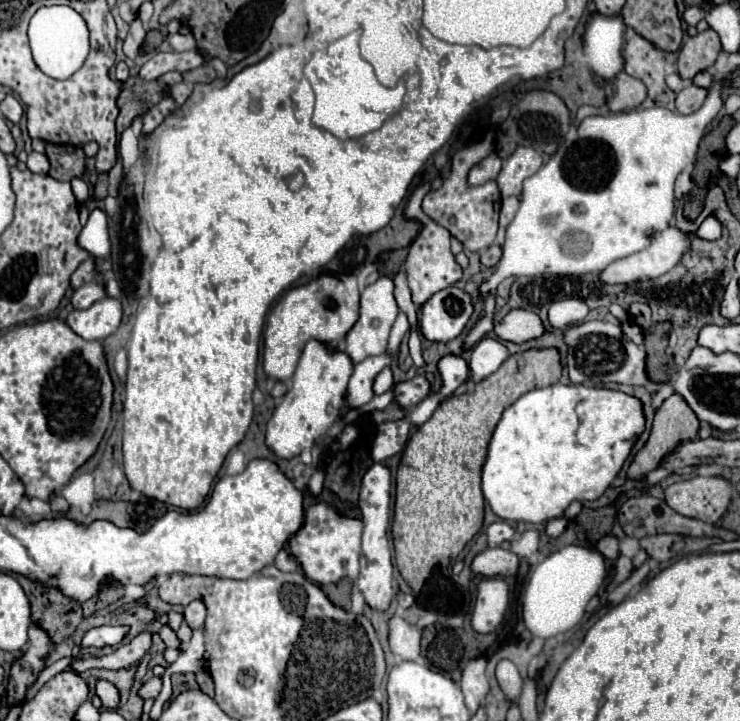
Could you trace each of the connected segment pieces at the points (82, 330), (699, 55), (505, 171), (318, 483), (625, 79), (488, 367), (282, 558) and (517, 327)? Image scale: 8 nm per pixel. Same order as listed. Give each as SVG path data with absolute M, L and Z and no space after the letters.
M102 298L86 310L72 310L66 322L84 340L104 340L122 322L122 304L118 298Z
M712 30L700 32L698 36L690 38L680 50L680 58L678 58L680 78L692 80L698 72L708 70L714 64L720 50L722 46L718 44L718 34Z
M518 146L512 152L512 156L504 162L502 172L496 178L502 196L504 198L508 198L508 196L520 196L524 180L528 176L532 176L534 172L538 172L540 166L542 166L542 156L540 154L536 154L532 148Z
M322 469L316 471L308 483L308 490L311 494L318 496L323 490L325 471Z
M620 72L616 76L616 92L610 98L608 106L612 112L622 112L622 110L640 106L644 102L644 98L646 98L646 86L638 78L632 78L632 76Z
M484 338L476 344L470 356L470 382L478 384L498 370L498 366L508 358L508 350L502 342L494 338Z
M280 550L280 554L276 556L276 562L274 562L282 572L294 572L298 570L298 562L296 558L292 558L292 554L288 550Z
M512 308L500 322L494 324L494 332L504 342L522 344L526 340L544 336L546 328L538 314L524 308Z

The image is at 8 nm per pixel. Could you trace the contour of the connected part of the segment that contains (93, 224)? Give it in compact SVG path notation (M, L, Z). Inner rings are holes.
M102 210L90 212L88 224L82 228L78 242L84 250L88 250L92 256L96 256L98 270L106 272L110 268L110 262L106 260L110 254L110 236L108 236L108 216Z

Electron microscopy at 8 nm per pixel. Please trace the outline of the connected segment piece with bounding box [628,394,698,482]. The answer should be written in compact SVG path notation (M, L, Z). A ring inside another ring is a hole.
M678 394L676 396L670 396L668 400L664 400L664 404L658 408L656 416L654 416L654 424L652 424L652 432L650 432L650 438L648 438L648 444L636 454L634 462L630 464L628 468L628 478L630 480L644 480L646 474L650 474L652 470L656 470L660 466L660 462L672 454L682 442L688 442L688 440L696 440L698 438L698 418L696 414L692 414L690 406L684 402L684 398L680 398Z

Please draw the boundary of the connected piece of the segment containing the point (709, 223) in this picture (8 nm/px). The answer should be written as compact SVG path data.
M706 218L698 230L698 236L706 238L706 240L716 240L720 236L720 232L722 232L720 222L716 222L716 218Z

